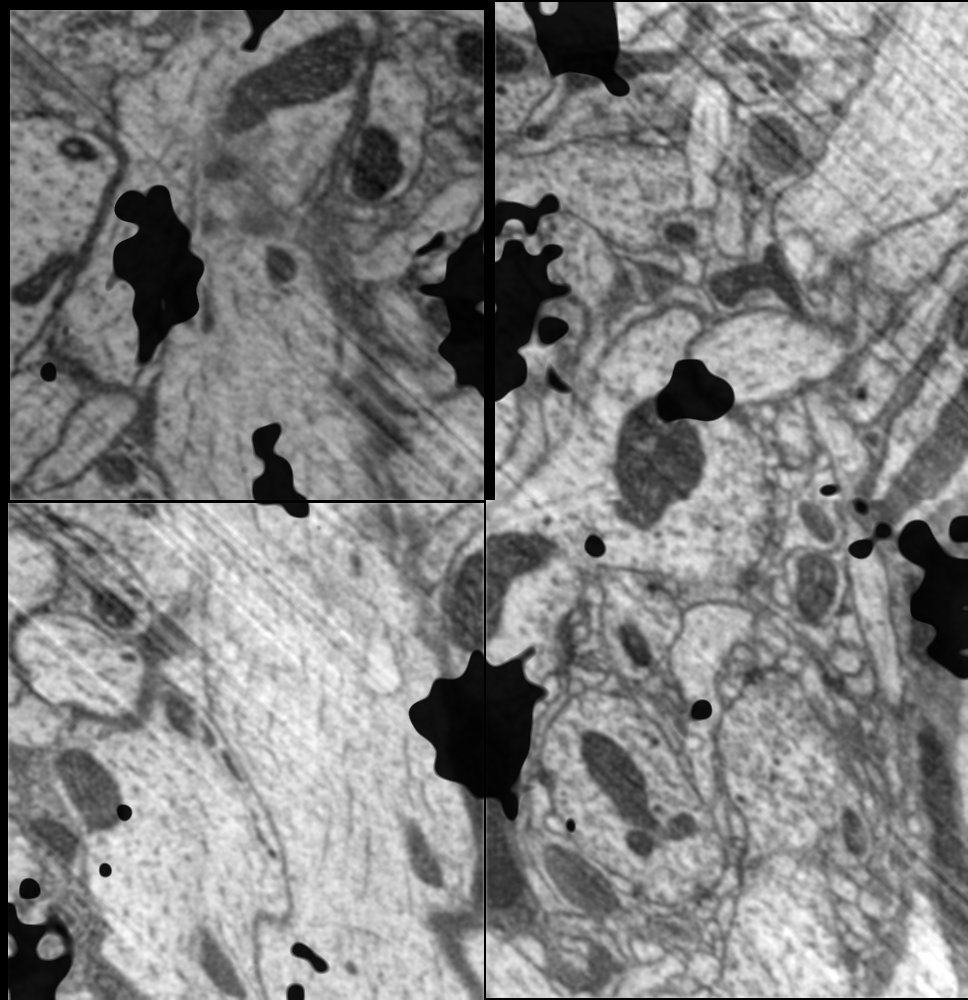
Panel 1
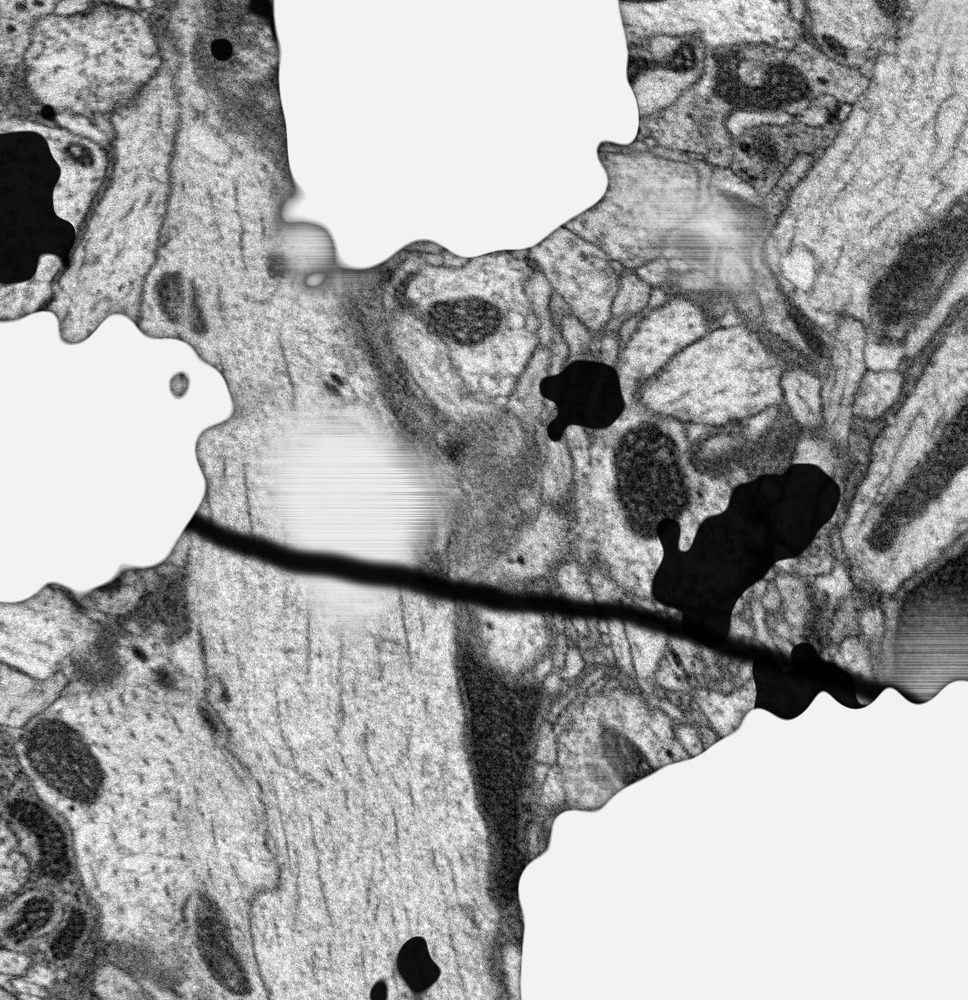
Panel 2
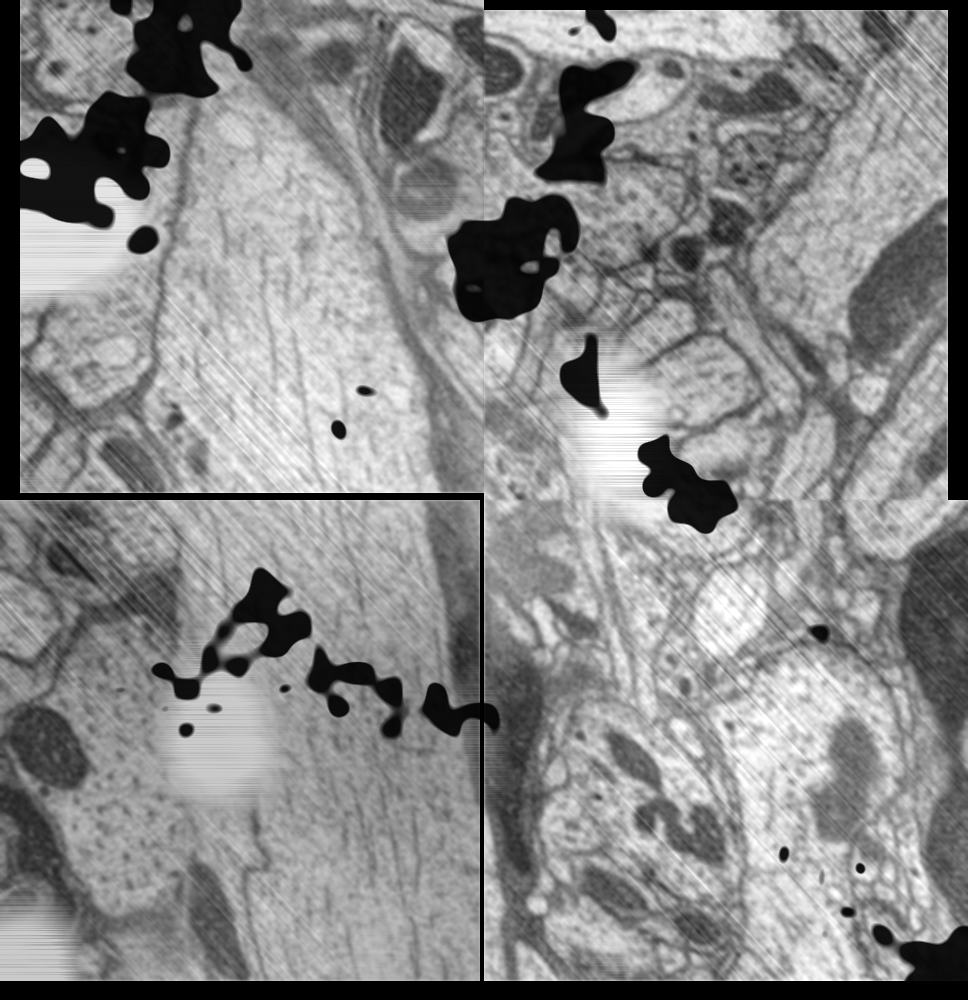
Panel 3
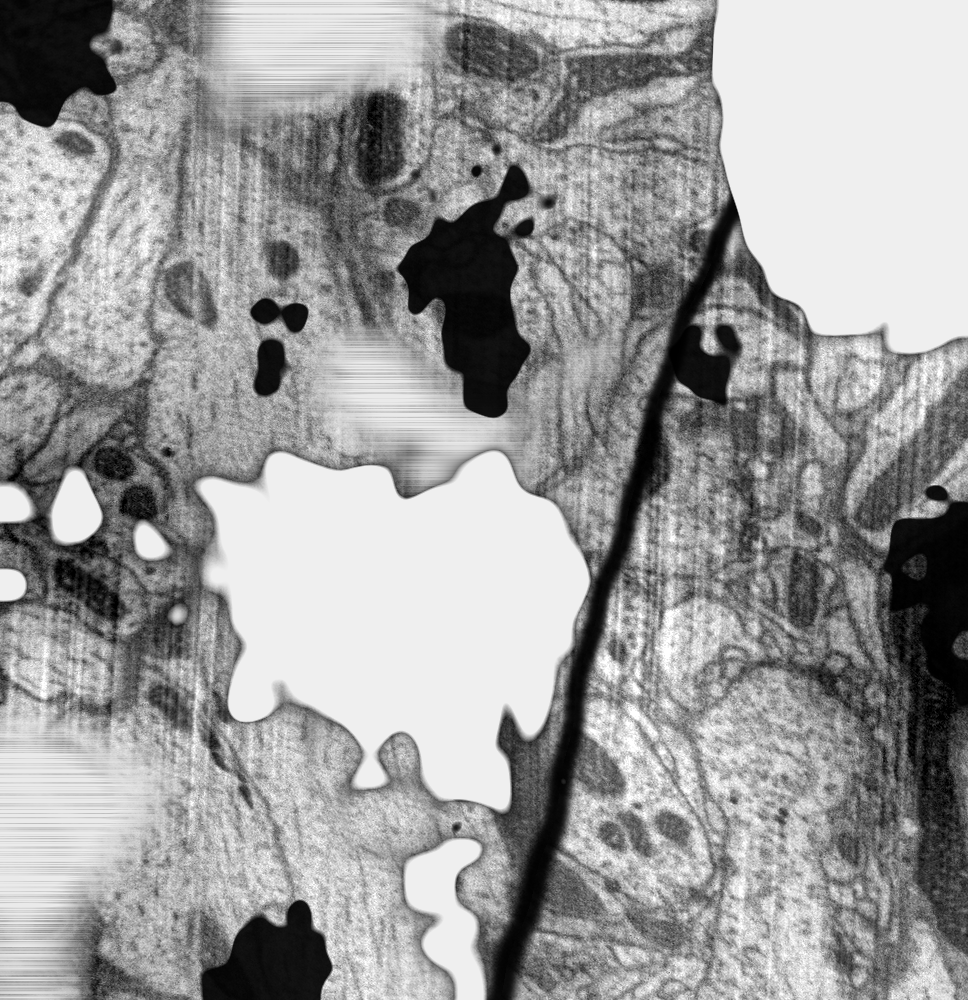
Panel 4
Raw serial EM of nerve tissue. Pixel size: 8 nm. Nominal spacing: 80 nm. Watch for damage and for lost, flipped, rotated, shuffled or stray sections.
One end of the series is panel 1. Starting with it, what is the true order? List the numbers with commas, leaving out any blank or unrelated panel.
1, 4, 2, 3

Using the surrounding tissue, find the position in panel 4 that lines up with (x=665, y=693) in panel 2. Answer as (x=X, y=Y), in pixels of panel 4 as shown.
(x=638, y=706)

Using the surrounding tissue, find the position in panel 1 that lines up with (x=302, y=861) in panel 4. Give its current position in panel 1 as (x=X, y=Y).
(x=298, y=859)

